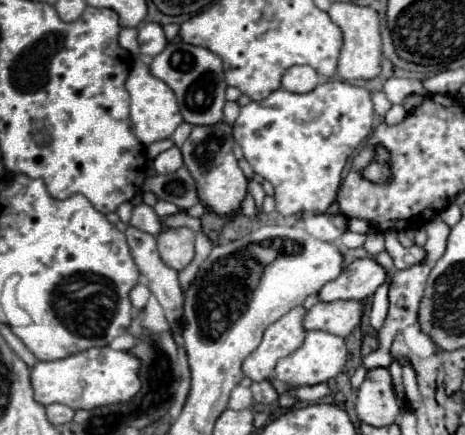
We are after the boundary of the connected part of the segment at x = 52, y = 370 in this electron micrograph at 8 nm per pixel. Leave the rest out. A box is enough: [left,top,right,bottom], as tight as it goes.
[32,345,142,411]

